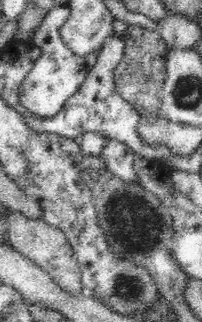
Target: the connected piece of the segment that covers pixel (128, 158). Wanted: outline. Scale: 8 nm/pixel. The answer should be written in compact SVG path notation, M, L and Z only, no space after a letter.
M109 139L101 156L109 172L120 178L125 184L133 184L138 181L134 168L134 160L137 156L123 142Z

